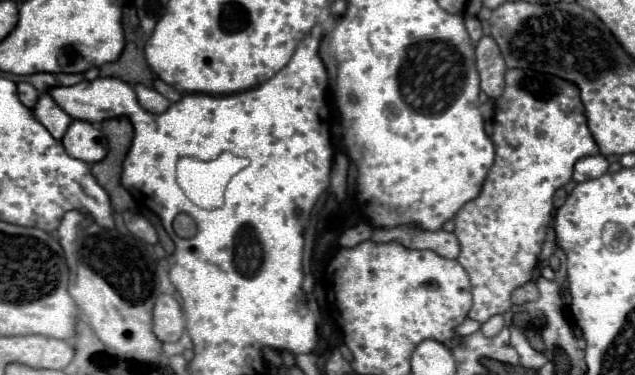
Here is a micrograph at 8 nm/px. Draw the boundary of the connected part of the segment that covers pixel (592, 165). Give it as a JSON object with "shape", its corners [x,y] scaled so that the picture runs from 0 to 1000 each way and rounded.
{"shape":[[[946,411],[921,416],[921,421],[909,427],[906,453],[902,453],[902,480],[921,485],[921,480],[931,480],[931,475],[943,475],[956,459],[956,448],[959,448],[959,432],[956,432],[953,416],[946,416]]]}

